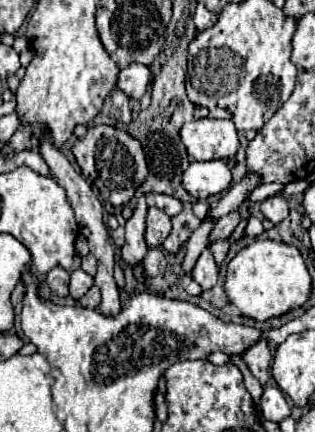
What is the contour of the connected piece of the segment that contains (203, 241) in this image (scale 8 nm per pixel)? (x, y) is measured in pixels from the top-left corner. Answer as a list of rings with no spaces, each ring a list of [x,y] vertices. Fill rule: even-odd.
[[[206,219],[206,221],[202,221],[202,225],[190,235],[190,239],[188,239],[188,243],[186,243],[186,257],[184,257],[184,271],[186,271],[186,273],[196,265],[202,249],[210,247],[210,233],[212,233],[214,225],[216,225],[216,221]]]

